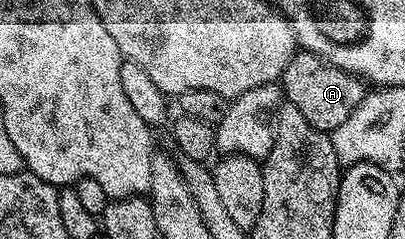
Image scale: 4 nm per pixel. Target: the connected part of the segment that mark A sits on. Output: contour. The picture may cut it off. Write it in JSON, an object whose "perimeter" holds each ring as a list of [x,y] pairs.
{"perimeter":[[[298,51],[293,56],[291,63],[283,71],[279,84],[288,104],[302,109],[307,115],[307,123],[326,131],[339,127],[339,123],[343,123],[347,115],[351,115],[355,107],[359,107],[367,92],[366,82],[360,77],[335,67],[319,55],[304,51]]]}

